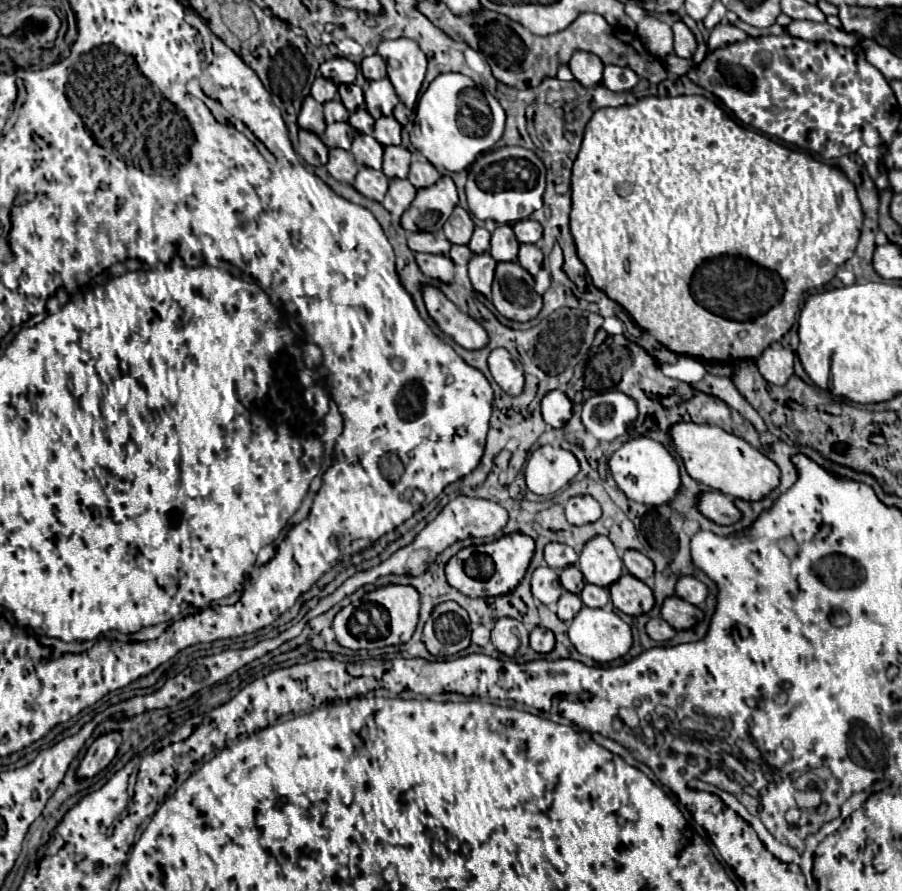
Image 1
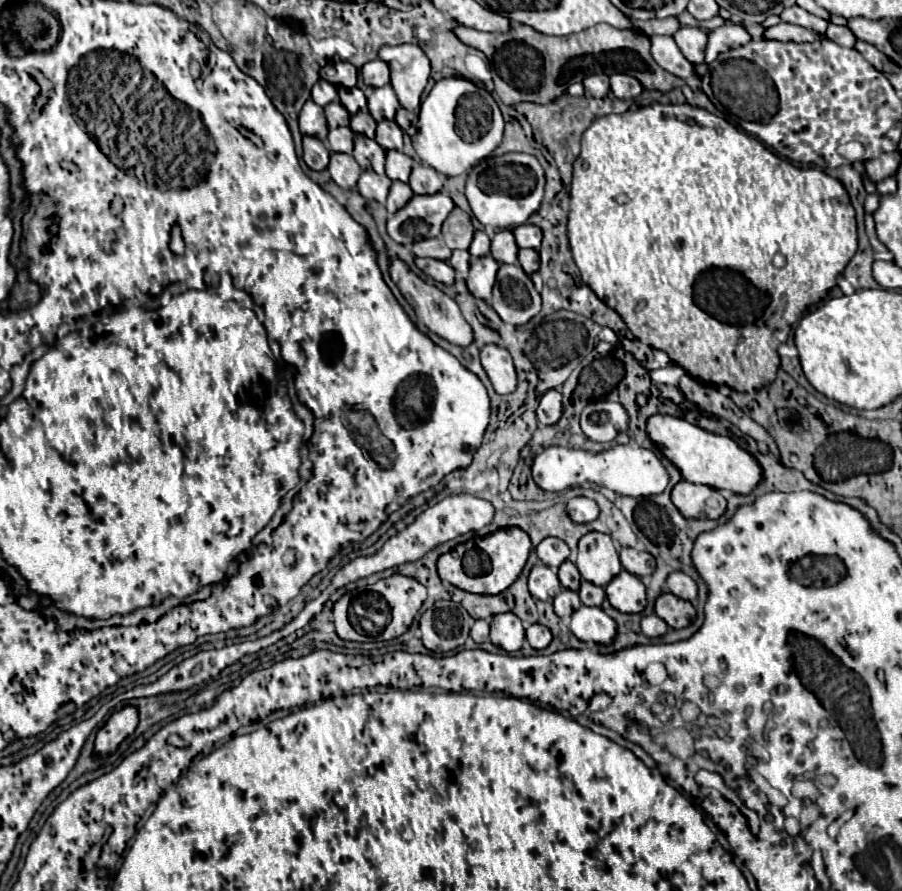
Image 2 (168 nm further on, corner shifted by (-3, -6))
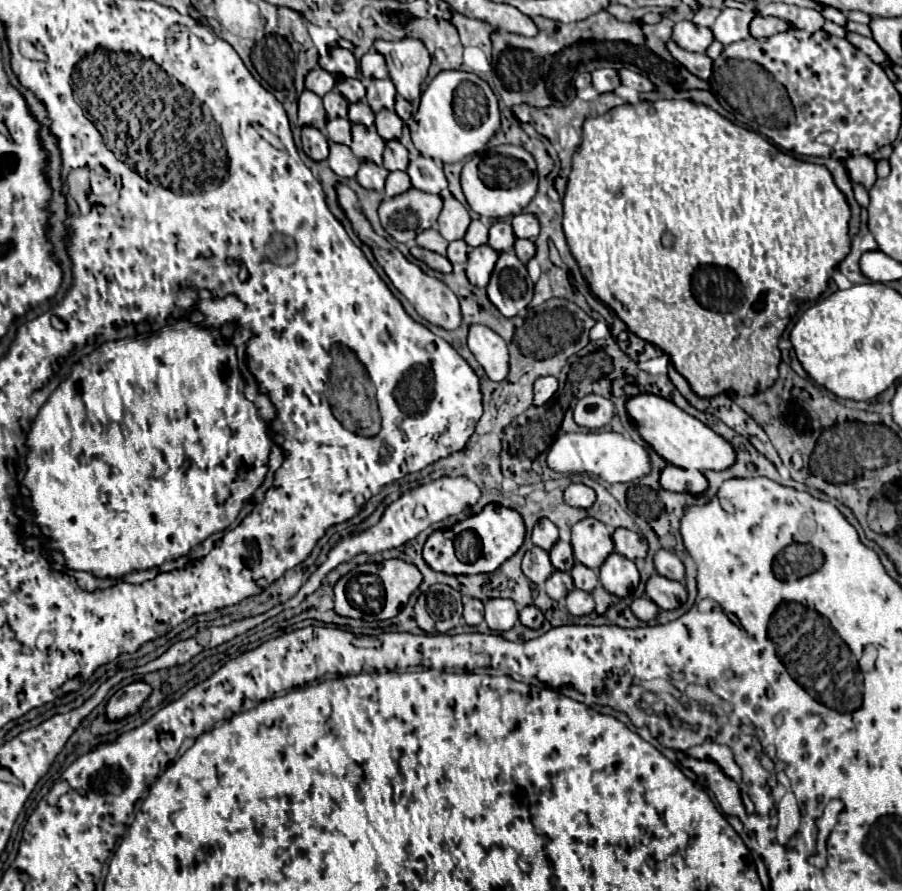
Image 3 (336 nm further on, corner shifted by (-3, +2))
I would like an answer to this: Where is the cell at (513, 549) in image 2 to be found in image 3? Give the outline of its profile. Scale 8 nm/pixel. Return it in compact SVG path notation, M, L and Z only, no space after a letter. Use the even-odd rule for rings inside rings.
M491 503L479 515L471 515L469 519L453 525L447 531L435 531L423 547L423 559L429 563L433 571L447 575L493 573L519 551L523 539L525 539L525 525L521 515L513 509Z

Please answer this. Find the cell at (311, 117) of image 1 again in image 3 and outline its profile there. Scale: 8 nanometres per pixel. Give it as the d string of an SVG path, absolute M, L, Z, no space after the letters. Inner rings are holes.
M303 91L301 97L298 97L298 124L309 125L309 127L315 127L319 129L323 135L327 135L327 129L325 129L325 123L327 123L327 117L325 117L325 107L323 107L323 101L319 95L311 93L311 91Z

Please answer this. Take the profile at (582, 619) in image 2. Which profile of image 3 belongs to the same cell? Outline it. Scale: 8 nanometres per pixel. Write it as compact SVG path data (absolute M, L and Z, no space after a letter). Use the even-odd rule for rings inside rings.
M573 589L567 595L567 609L575 617L585 617L595 611L595 601L591 593L583 593L581 589Z

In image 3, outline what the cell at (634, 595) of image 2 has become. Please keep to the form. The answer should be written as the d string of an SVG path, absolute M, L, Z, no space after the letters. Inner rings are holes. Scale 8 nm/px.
M611 553L599 569L599 579L611 595L623 599L631 595L633 589L637 589L639 571L633 561L627 561L627 557L619 553Z

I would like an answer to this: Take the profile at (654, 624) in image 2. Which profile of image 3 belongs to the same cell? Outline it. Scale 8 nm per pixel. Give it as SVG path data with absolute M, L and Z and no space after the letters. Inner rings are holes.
M647 597L635 599L635 601L631 603L631 609L633 609L635 617L639 617L639 619L645 621L645 623L657 619L657 615L659 615L659 607L657 607L651 599L647 599Z

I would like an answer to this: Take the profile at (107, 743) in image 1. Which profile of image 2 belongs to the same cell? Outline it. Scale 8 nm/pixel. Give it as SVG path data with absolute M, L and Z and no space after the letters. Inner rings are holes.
M125 705L123 709L115 711L107 723L99 729L95 739L95 753L97 755L109 755L117 749L117 745L135 731L139 721L139 711L133 705Z

